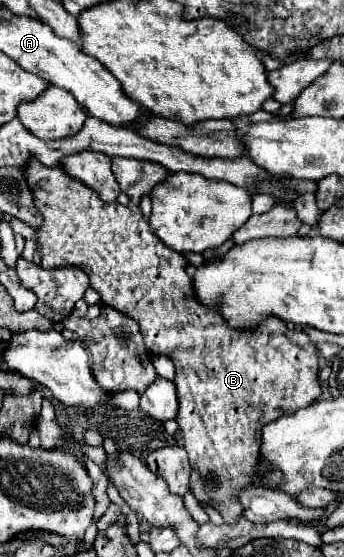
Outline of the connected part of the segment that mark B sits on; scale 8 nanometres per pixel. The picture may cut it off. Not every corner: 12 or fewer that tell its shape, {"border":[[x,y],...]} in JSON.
{"border":[[23,167],[43,267],[171,357],[191,493],[241,517],[261,427],[321,395],[281,319],[231,327],[139,209]]}

